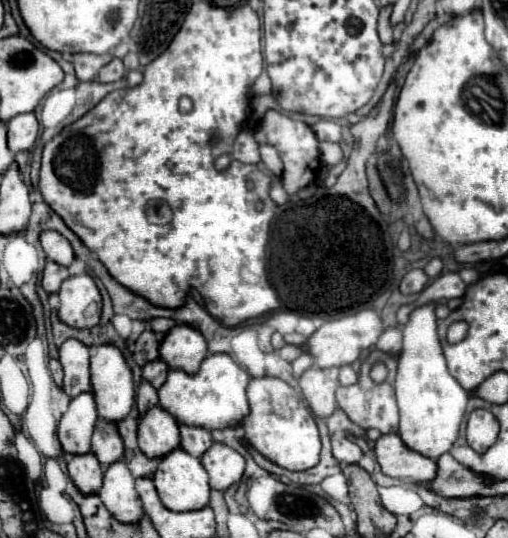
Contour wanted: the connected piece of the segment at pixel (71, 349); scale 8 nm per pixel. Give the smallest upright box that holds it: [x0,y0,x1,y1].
[59,339,91,397]

